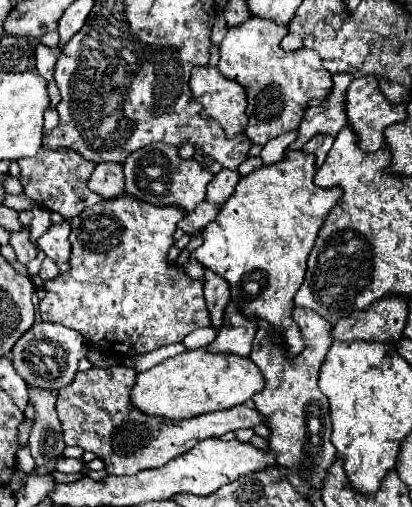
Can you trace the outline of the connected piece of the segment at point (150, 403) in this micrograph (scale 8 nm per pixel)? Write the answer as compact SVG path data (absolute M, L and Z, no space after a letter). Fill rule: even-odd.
M206 347L184 351L156 367L138 373L132 389L132 403L156 417L188 419L198 413L230 409L252 399L264 389L264 377L250 357L234 353L212 353Z

